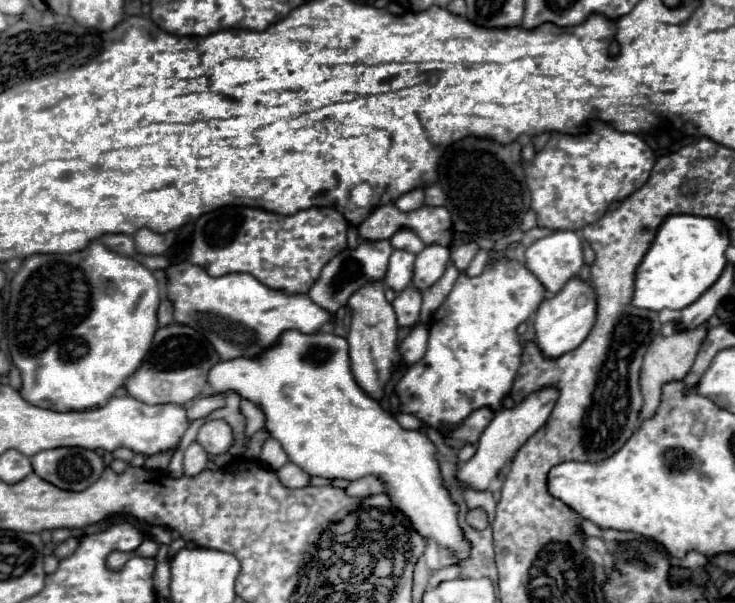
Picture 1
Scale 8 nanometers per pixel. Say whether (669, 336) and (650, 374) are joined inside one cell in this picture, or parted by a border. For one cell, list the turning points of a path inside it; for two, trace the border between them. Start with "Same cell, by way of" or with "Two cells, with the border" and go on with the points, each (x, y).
Same cell, by way of (666, 357)

